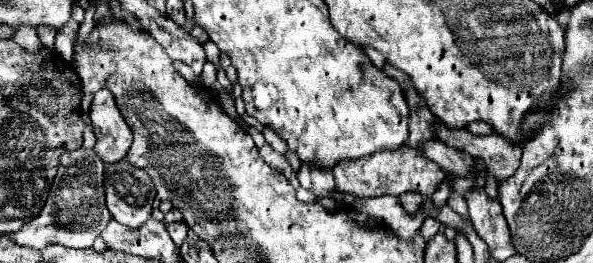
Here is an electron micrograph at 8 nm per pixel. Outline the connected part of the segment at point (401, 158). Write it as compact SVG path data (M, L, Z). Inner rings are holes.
M403 146L397 150L377 152L375 156L367 156L367 160L359 160L359 164L343 164L343 168L335 168L333 172L337 190L343 194L353 194L357 198L373 198L373 196L401 196L403 192L419 192L423 198L433 198L439 190L445 172L433 160L427 160L421 152Z

